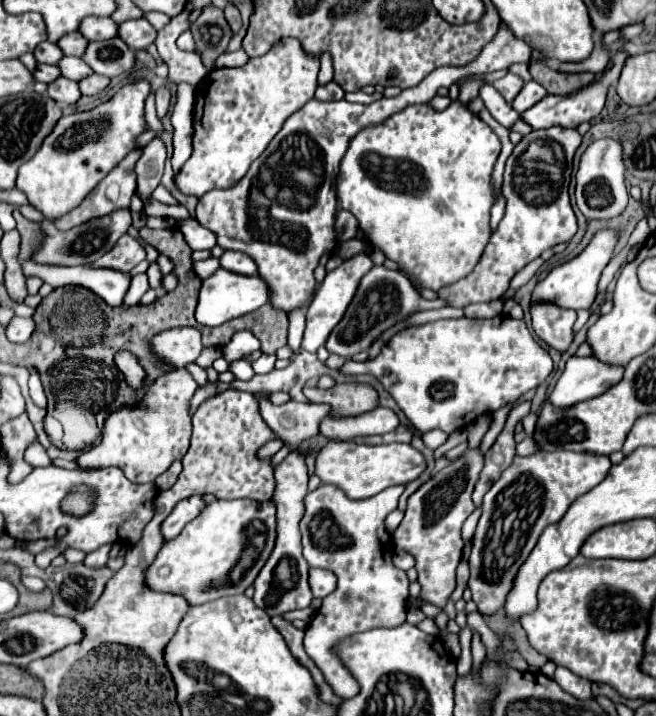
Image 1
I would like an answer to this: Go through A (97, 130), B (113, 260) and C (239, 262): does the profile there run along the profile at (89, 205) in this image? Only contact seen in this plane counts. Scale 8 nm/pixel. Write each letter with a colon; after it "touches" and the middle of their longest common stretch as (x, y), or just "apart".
A: touches (94, 187)
B: apart
C: apart

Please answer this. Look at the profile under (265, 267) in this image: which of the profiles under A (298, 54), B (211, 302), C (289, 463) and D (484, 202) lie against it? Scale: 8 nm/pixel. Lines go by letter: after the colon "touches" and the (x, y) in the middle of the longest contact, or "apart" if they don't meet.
A: touches (260, 155)
B: touches (267, 286)
C: apart
D: touches (361, 130)

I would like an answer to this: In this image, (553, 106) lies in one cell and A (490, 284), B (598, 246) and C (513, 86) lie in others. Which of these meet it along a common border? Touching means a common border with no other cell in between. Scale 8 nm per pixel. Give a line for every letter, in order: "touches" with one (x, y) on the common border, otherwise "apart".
A: touches (553, 126)
B: apart
C: apart

